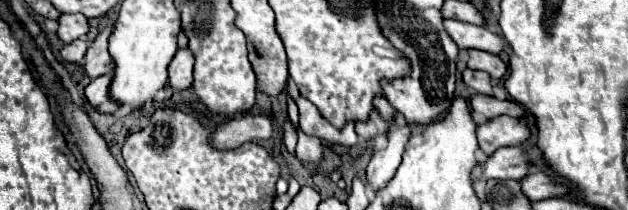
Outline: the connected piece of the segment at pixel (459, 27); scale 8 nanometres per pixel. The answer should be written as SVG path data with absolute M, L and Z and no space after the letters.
M444 20L446 32L452 36L452 40L458 44L458 48L476 48L476 50L486 50L492 54L500 54L506 46L506 40L494 32L490 32L484 26L474 26L466 24L460 20Z

